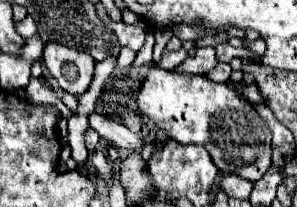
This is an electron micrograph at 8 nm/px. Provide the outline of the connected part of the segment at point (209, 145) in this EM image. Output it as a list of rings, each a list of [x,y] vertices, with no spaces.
[[[153,66],[137,92],[137,104],[139,110],[149,116],[161,130],[167,132],[169,138],[181,142],[181,144],[199,144],[203,146],[213,162],[219,166],[221,172],[241,176],[245,180],[257,182],[267,168],[271,166],[271,134],[265,124],[265,120],[257,114],[257,110],[231,86],[227,84],[217,84],[211,82],[205,76],[195,76],[195,74],[175,74],[169,70],[161,70]]]

